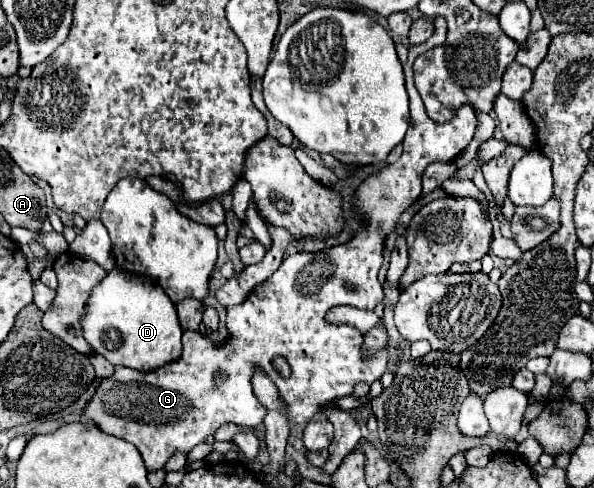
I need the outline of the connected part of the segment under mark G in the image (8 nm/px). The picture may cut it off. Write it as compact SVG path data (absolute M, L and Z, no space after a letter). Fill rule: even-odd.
M436 16L434 26L436 26L436 30L434 30L432 38L428 38L424 44L410 46L408 62L404 66L406 90L410 96L410 126L408 126L408 132L404 138L402 156L394 164L388 164L382 170L370 174L366 180L362 180L362 184L354 192L354 208L352 210L354 210L354 216L362 222L362 228L356 230L354 238L350 238L346 244L338 244L338 246L314 252L314 254L298 252L298 254L288 256L282 262L282 266L268 280L258 284L242 304L228 308L228 316L226 316L228 338L224 342L214 344L208 336L194 332L194 330L188 330L188 332L184 332L184 352L178 360L164 364L162 368L158 368L154 372L146 372L146 374L132 370L132 368L116 366L112 376L102 378L100 386L96 388L94 398L84 408L84 416L90 422L98 424L104 432L134 444L140 450L148 472L156 472L156 470L164 468L168 458L174 456L176 452L190 452L194 446L206 442L206 438L214 436L216 430L224 424L238 424L238 426L262 424L262 420L266 416L266 408L262 408L262 404L258 402L258 398L254 396L252 386L250 386L254 370L262 370L270 376L270 380L274 382L274 386L280 392L280 400L286 406L288 422L302 424L302 426L308 424L310 420L314 420L326 404L336 402L344 396L350 396L356 384L360 384L360 382L372 384L374 380L378 380L386 372L386 354L376 354L364 364L362 352L360 352L362 332L358 328L346 326L346 324L330 326L330 324L326 324L324 314L332 306L338 306L338 304L350 304L350 306L356 306L362 310L374 310L374 306L384 300L384 290L382 290L382 284L378 282L378 272L380 272L382 262L384 262L386 238L392 234L400 214L404 210L408 210L418 200L420 190L422 190L424 170L434 162L444 162L444 164L452 162L456 156L460 156L460 152L470 144L470 140L474 136L474 130L478 124L474 108L462 106L456 112L456 116L450 120L450 124L436 124L434 120L428 118L424 104L422 104L422 98L414 86L412 64L414 64L416 56L446 42L446 34L448 34L446 20L442 16ZM276 354L282 354L288 358L290 368L292 368L290 378L280 378L274 372L272 356L276 356Z

